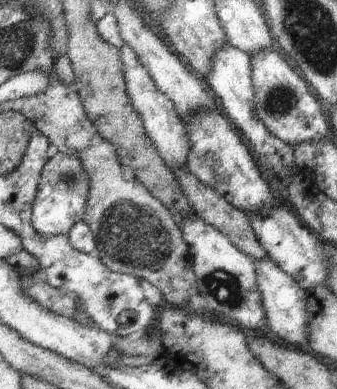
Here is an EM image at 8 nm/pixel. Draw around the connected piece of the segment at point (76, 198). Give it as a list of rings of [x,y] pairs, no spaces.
[[[58,152],[50,158],[41,171],[36,197],[32,204],[31,224],[41,236],[67,236],[83,219],[89,196],[91,179],[83,163],[74,154]]]

